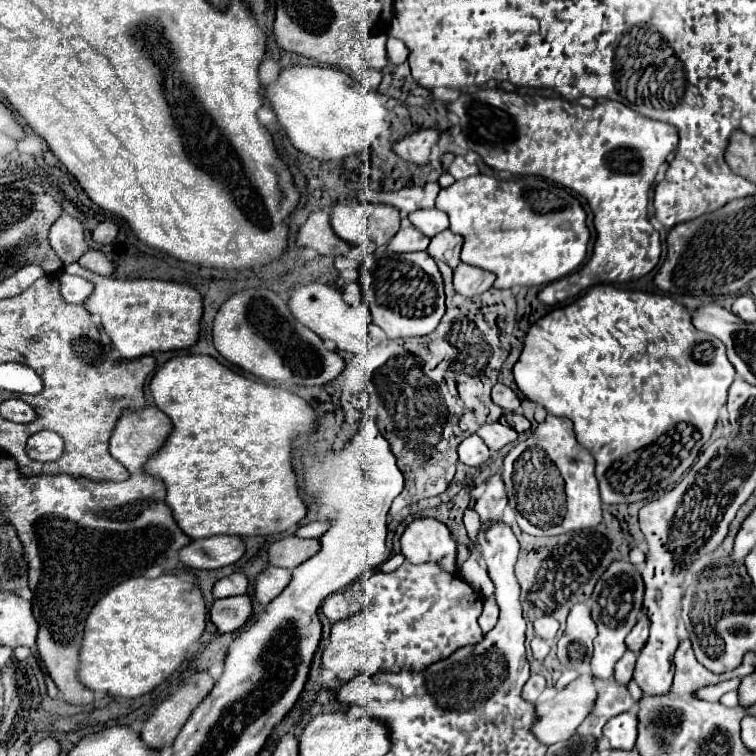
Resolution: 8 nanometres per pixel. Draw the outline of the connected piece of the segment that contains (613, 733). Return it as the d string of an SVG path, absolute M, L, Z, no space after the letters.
M632 711L620 713L604 725L604 737L608 739L612 749L624 749L624 751L634 749L636 733L638 733L638 715Z

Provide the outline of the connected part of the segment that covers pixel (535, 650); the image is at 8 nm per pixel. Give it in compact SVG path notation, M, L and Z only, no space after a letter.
M534 637L530 641L530 647L532 647L532 657L538 659L538 661L542 661L548 655L548 651L550 651L550 643L544 641L544 639L540 639L540 637Z

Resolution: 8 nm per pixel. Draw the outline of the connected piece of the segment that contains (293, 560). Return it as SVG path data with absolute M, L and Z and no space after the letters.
M288 535L270 545L268 549L270 565L294 569L306 559L310 559L312 555L316 555L318 549L320 549L318 539L302 539L298 535Z

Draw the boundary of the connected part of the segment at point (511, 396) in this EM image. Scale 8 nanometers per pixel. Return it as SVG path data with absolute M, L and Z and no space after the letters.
M496 383L492 389L492 399L496 405L500 405L504 411L518 411L520 409L520 399L518 395L504 383Z

